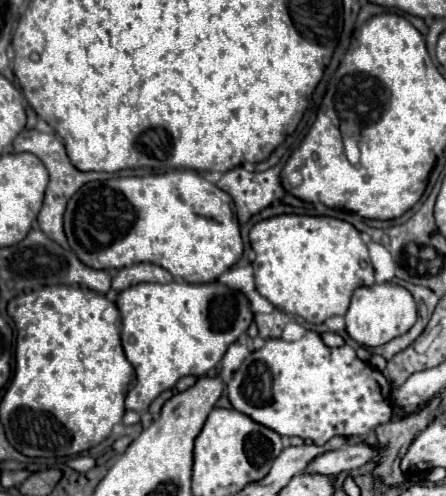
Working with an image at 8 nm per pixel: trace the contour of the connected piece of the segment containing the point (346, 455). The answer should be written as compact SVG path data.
M366 442L346 444L340 450L326 452L322 456L318 456L316 460L312 460L308 464L308 470L318 472L318 474L326 474L326 476L336 476L340 472L360 468L370 460L376 460L376 446L370 446Z

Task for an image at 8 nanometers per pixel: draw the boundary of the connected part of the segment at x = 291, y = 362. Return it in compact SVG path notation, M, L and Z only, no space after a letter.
M312 330L296 342L282 338L270 338L260 350L254 350L234 372L228 382L228 400L232 408L252 416L258 424L272 428L280 436L310 438L314 444L324 444L332 436L362 436L374 430L378 424L392 420L394 408L390 404L390 384L384 376L362 362L350 346L328 348L320 336Z

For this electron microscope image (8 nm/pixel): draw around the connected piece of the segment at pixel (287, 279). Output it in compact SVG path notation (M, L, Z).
M282 214L254 224L250 230L250 244L256 252L256 260L252 264L256 290L278 310L300 316L312 324L322 324L332 316L344 316L352 292L360 286L374 284L374 268L368 256L368 246L362 242L360 232L338 218L328 216L296 216Z

